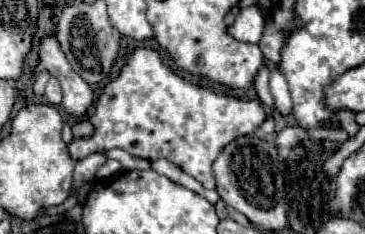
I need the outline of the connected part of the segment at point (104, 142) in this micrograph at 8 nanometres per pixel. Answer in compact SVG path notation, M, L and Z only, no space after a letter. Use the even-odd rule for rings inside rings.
M136 48L120 76L106 84L98 106L90 114L96 132L90 138L76 138L68 144L68 150L76 160L112 148L146 160L166 158L212 190L216 186L212 162L222 148L234 138L254 132L264 120L266 112L258 100L244 100L232 92L214 92L212 88L192 84L168 68L156 50Z

